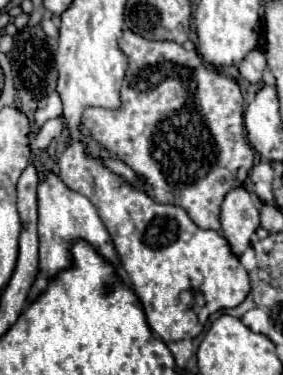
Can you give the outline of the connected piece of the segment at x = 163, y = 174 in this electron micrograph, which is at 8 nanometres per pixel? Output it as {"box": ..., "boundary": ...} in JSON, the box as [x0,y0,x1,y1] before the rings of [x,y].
{"box":[83,30,253,230],"boundary":[[[125,30],[123,36],[119,38],[119,50],[129,58],[129,68],[127,74],[123,78],[123,86],[121,86],[121,106],[115,110],[109,108],[85,108],[83,110],[83,126],[89,130],[89,134],[109,152],[115,154],[121,162],[125,162],[131,170],[135,170],[137,178],[131,182],[131,186],[147,192],[147,196],[151,196],[155,202],[159,204],[175,204],[187,210],[187,214],[191,216],[191,220],[203,228],[203,230],[219,230],[219,212],[221,212],[221,202],[227,196],[227,192],[231,192],[231,188],[239,188],[247,182],[247,174],[253,166],[253,148],[249,146],[247,138],[245,138],[245,126],[243,126],[243,94],[239,84],[229,78],[219,74],[213,66],[207,66],[201,56],[197,54],[197,50],[185,50],[183,46],[175,44],[175,42],[153,42],[153,40],[145,40],[139,34]]]}

